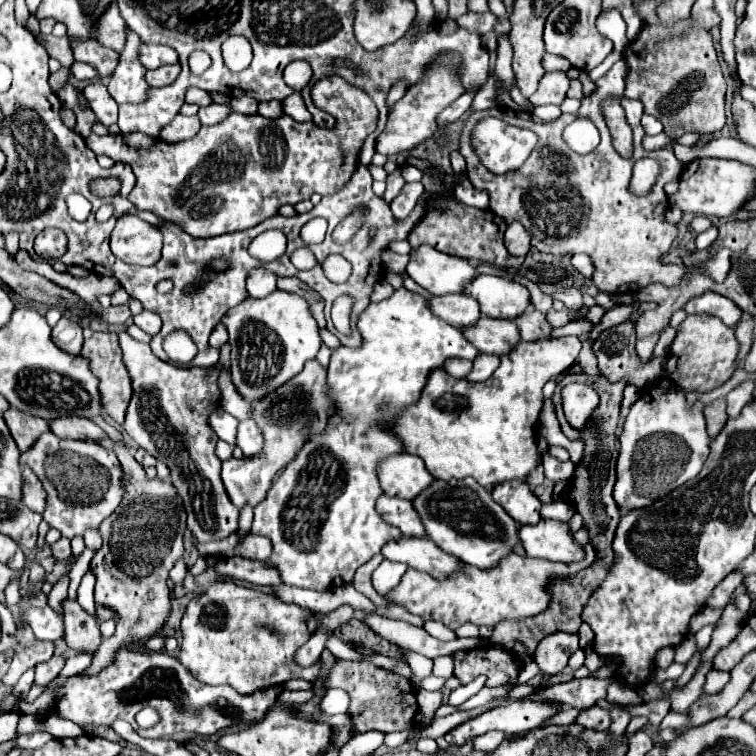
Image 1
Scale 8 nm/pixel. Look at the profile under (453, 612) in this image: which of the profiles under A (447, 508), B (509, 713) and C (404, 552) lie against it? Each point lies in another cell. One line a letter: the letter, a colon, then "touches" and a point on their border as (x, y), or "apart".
A: touches (487, 568)
B: apart
C: touches (434, 577)

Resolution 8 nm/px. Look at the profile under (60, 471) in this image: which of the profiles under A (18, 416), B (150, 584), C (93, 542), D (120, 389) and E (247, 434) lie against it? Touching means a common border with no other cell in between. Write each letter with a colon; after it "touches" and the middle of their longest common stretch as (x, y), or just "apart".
A: touches (34, 441)
B: touches (120, 477)
C: touches (91, 528)
D: apart
E: apart

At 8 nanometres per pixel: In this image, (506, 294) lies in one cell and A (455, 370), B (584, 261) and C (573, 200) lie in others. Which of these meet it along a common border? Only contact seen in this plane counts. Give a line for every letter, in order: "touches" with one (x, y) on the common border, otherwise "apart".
A: apart
B: apart
C: apart

